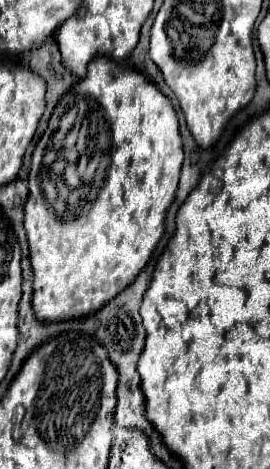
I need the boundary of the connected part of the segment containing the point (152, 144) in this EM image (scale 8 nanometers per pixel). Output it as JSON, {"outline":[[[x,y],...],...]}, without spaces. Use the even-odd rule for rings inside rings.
{"outline":[[[94,58],[88,76],[62,98],[56,110],[64,110],[64,116],[58,122],[50,118],[48,132],[36,146],[42,162],[38,166],[38,158],[32,158],[36,166],[30,168],[30,194],[24,206],[34,268],[32,302],[40,322],[94,314],[134,282],[164,234],[166,212],[176,198],[184,160],[180,124],[170,100],[142,72],[118,68],[112,60]],[[62,124],[90,124],[88,200],[44,198],[44,168],[52,168],[48,146]]]}

